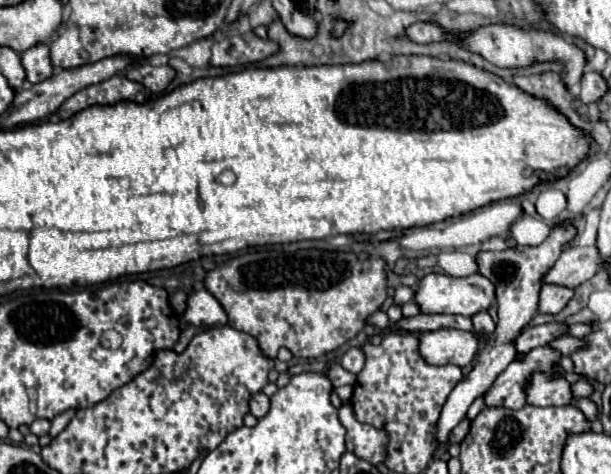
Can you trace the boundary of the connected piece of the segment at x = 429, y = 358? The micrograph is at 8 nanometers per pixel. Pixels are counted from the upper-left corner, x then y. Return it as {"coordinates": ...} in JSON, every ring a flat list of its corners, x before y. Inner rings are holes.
{"coordinates":[[440,328,434,332,414,332,420,346,418,352,428,364,454,364,454,366,468,366,480,342,472,332,460,332,454,328]]}

